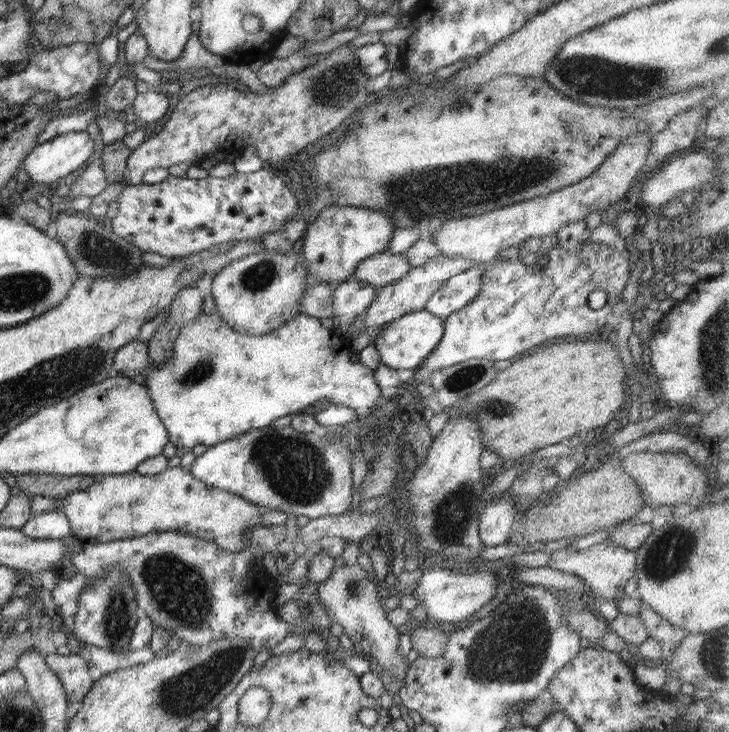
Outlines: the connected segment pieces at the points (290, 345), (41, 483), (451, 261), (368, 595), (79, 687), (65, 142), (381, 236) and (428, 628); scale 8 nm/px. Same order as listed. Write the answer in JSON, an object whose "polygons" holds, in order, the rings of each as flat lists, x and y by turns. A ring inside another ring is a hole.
{"polygons":[[[202,312,180,329,171,343,171,350,172,355,162,365,158,368,154,364,150,366,144,386,166,427,170,442,176,447,192,449,198,444,214,446,226,442,250,429,271,426,282,416,302,413,322,398,348,406,360,416,368,416,374,406,388,400,374,379,374,371,360,361,352,362,352,350,338,344,332,329,304,313,265,335,249,335,232,330,218,312,207,315]],[[20,474,16,475,16,482,21,492,31,496,40,496,60,500,77,491,86,490,95,484,95,478,64,478,64,476,52,474]],[[442,254,440,258,436,258,436,260,432,260,432,262,424,264,424,266,410,268,411,272,408,272,400,281,388,284,388,286,378,287,370,307,363,314,370,342,374,343,376,336,378,336,378,328,382,324,388,324,388,322,392,322,392,320,396,320,396,318,400,318,404,314,410,314,412,311,425,310,430,296,434,296,444,282,470,270,476,264,479,264,476,260,450,258,446,254]],[[358,562,344,563,334,567,330,577,317,585,318,602,324,606,332,621,342,626,343,634,351,638,357,652,364,653,369,658,376,658,376,662,383,666,383,669,390,670,402,685,410,663,406,656,398,654,401,635,398,628,388,620,386,610,380,604,381,597,378,596,376,584,370,580,370,574,362,569]],[[71,652,67,655,46,654,44,661,62,681,70,704,78,706,85,700,86,694,95,682,88,673,84,658]],[[86,131,64,134,34,146,23,159,22,168,32,182,50,185,79,173,92,152,94,142]],[[327,206,304,233,302,254,306,262,305,270,316,283,339,284,347,281,362,260,388,250,394,229,396,226,392,218,380,210]],[[425,623,413,625,410,631,413,650,423,657,436,658,444,653,449,636,442,629]]]}

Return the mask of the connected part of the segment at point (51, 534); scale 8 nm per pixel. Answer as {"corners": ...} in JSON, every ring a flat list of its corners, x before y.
{"corners":[[57,511,35,514,21,532,35,540,58,540,71,537,70,522]]}

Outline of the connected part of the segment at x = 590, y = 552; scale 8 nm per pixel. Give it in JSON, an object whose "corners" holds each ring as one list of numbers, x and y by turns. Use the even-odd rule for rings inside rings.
{"corners":[[603,542,585,550,561,549,553,552,548,566,578,576,594,590,596,596,607,601,615,601,625,595,623,589,626,582,635,576,636,554,634,551,616,547,610,542]]}

